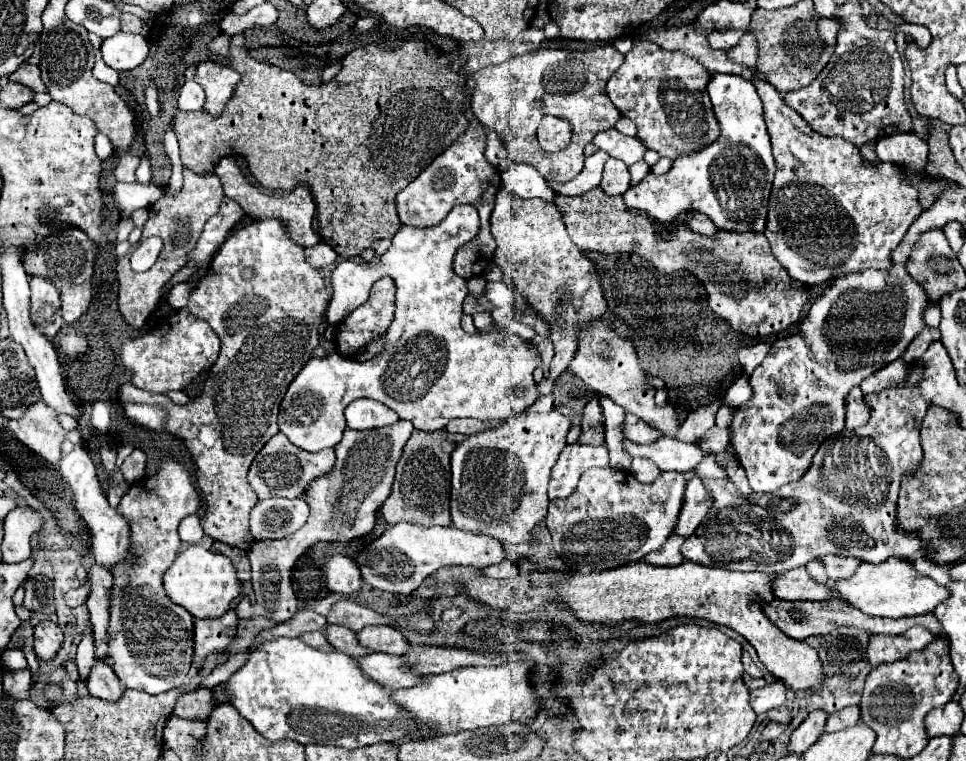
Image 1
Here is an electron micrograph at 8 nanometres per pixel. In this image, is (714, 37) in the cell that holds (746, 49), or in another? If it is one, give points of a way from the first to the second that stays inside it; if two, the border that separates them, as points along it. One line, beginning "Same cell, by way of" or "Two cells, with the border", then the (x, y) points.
Two cells, with the border (726, 52), (727, 50), (730, 50), (738, 44), (738, 41), (740, 41), (740, 39), (744, 36), (745, 32)

